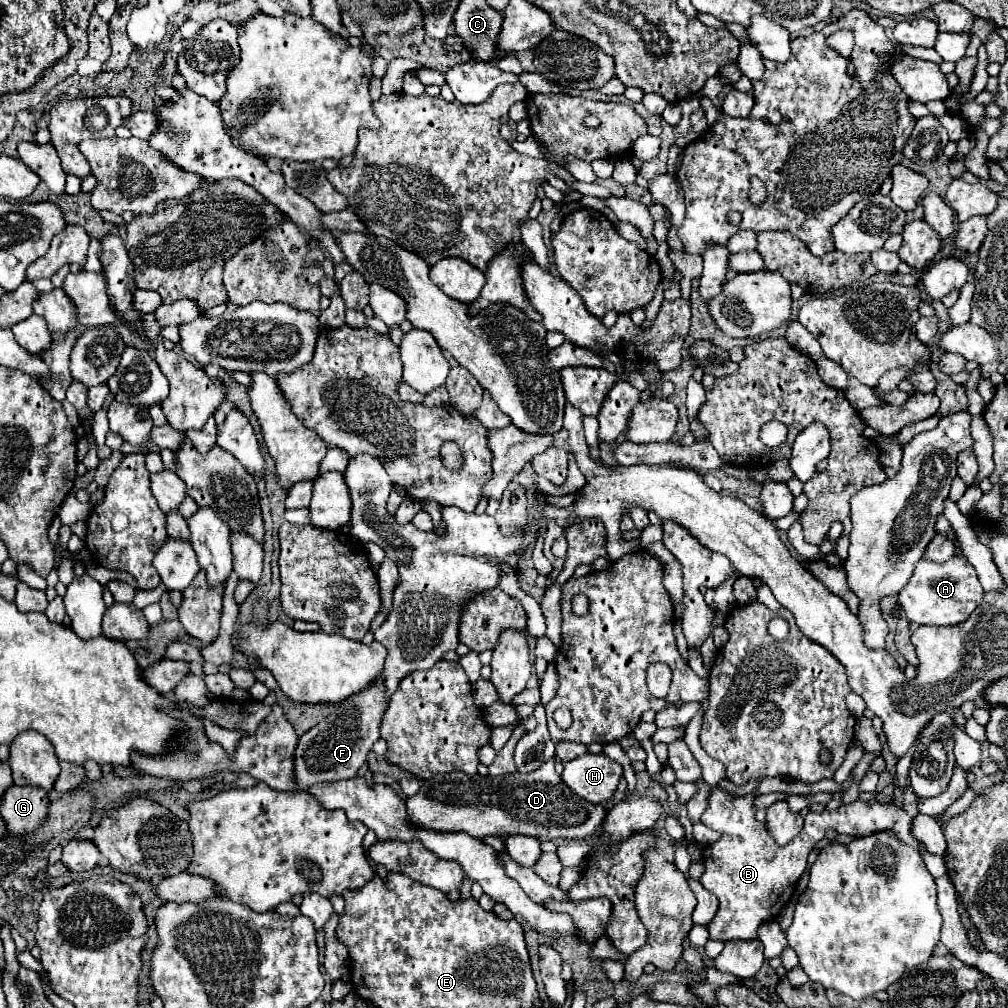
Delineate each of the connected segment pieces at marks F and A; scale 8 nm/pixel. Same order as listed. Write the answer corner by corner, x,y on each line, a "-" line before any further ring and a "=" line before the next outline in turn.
379,679
373,687
361,691
359,695
351,695
351,699
345,699
337,709
333,709
329,717
325,717
319,725
311,727
311,731
301,735
293,757
295,791
305,791
321,783
353,779
359,767
365,763
365,757
371,751
373,743
379,739
379,723
385,709
385,687
383,679
=
957,555
947,563
937,565
921,559
915,565
915,573
907,587
899,591
899,605
905,617
915,625
957,625
969,619
969,615
983,601
983,587
975,575
975,567

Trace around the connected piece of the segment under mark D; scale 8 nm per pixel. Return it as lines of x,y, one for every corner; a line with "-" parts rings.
555,759
545,761
537,771
501,777
467,775
451,771
423,781
419,793
407,799
407,813
413,823
433,831
465,831
471,837
529,835
545,839
587,839
603,823
607,809
577,797
555,773

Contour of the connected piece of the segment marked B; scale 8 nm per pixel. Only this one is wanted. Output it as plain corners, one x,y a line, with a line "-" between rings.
713,789
709,797
709,807
701,817
701,821
707,827
721,833
721,839
717,843
703,849
705,873
699,879
703,887
719,899
717,917
709,923
709,935
715,941
733,941
731,937
757,939
757,927
761,923
775,919
777,913
787,905
799,877
805,871
807,855
815,847
815,843
825,837
829,829
837,833
853,835
853,837
863,837
875,831
885,831
885,829
893,831
903,843
915,847
921,853
921,859
927,871
935,879
947,873
945,859
939,855
927,853
927,849
911,835
913,817
901,807
897,807
895,803
879,803
871,799
871,801
855,801
849,805
841,805
835,811
807,813
801,833
785,847
779,847
769,837
765,823
759,823
755,819
753,799
755,799
753,793
745,797
731,797
721,789

